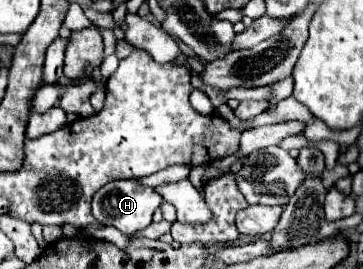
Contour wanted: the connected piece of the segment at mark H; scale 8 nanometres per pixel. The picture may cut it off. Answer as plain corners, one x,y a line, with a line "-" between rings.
131,179
109,181
101,189
97,189
97,193
93,195
91,213
97,219
97,223
111,225
111,227
117,227
125,235
133,235
133,233
145,229
151,223
151,217
153,217
155,209
161,205
161,201
163,201
161,195
155,193
153,187
145,187
145,185
131,181

